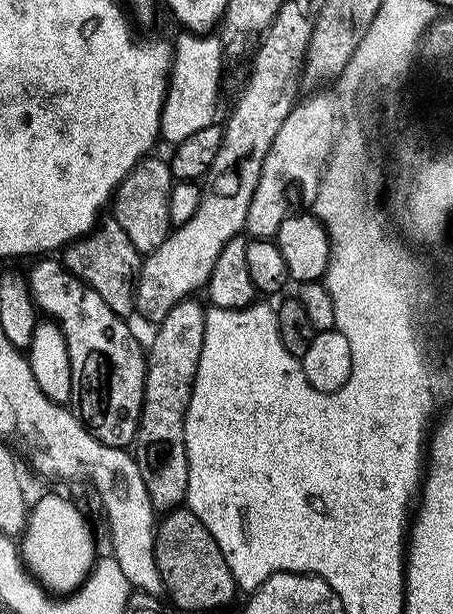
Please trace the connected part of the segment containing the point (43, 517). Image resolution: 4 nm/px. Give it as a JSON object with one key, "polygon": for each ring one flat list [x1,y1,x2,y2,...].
{"polygon":[[44,495,36,504,31,504,18,539,19,553,28,573,45,591,71,593,91,573,98,551,87,517,71,498,63,499,60,495]]}

